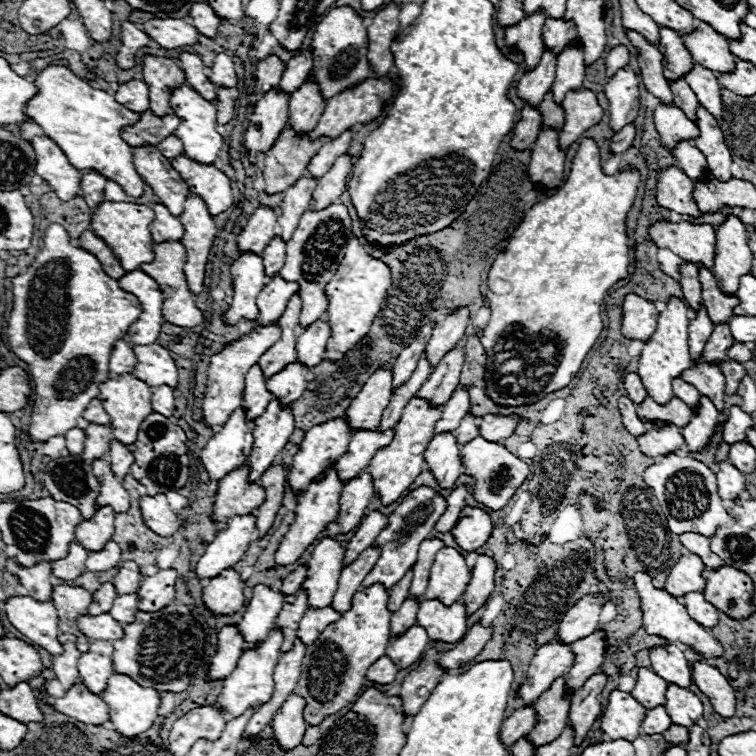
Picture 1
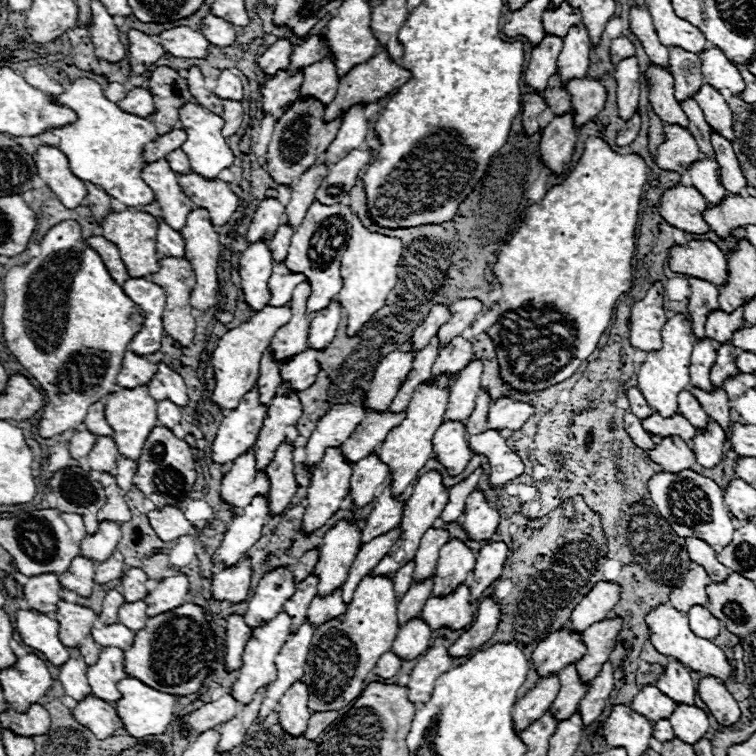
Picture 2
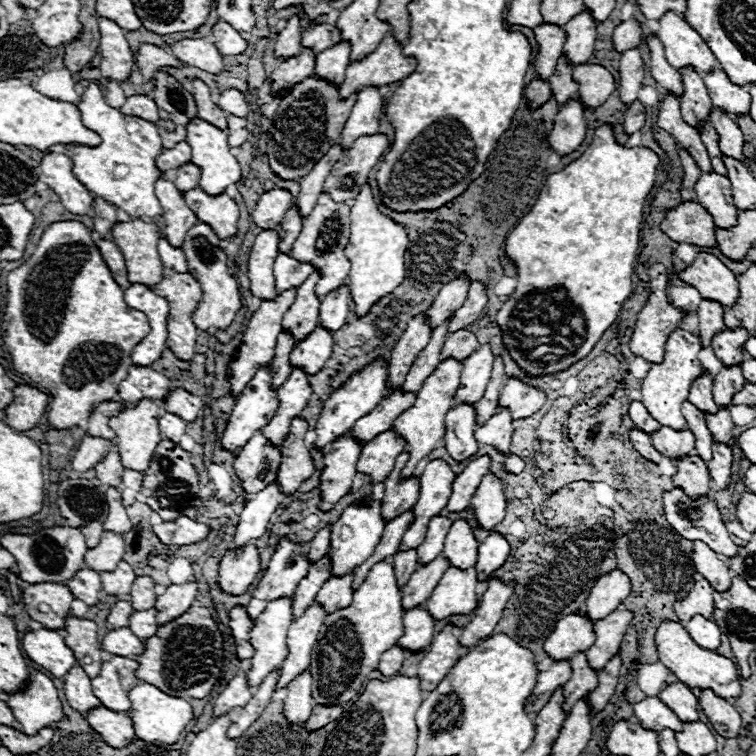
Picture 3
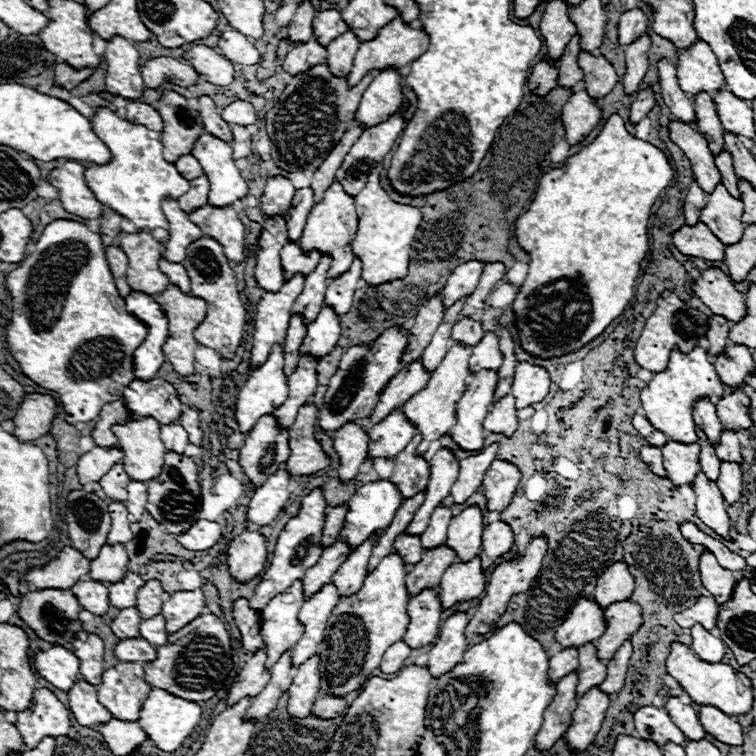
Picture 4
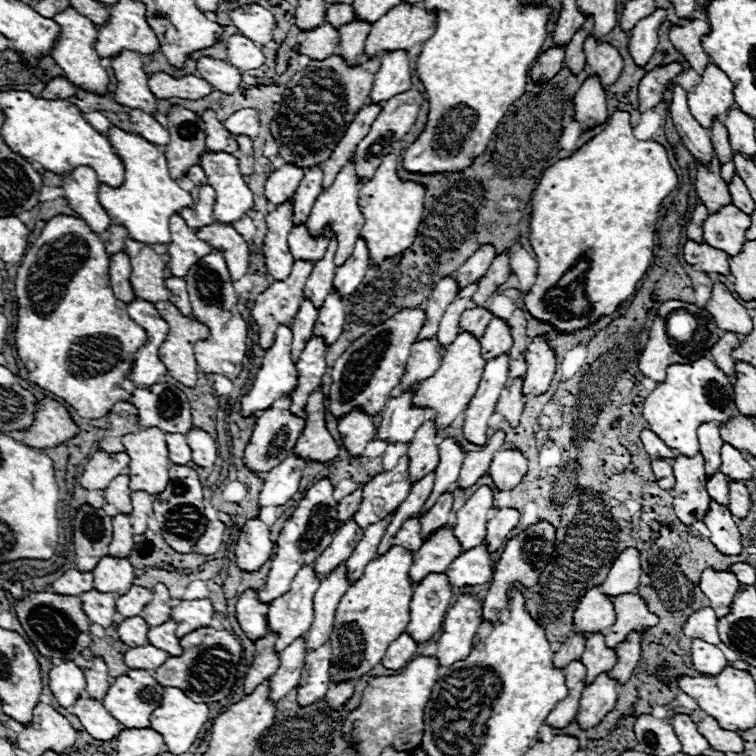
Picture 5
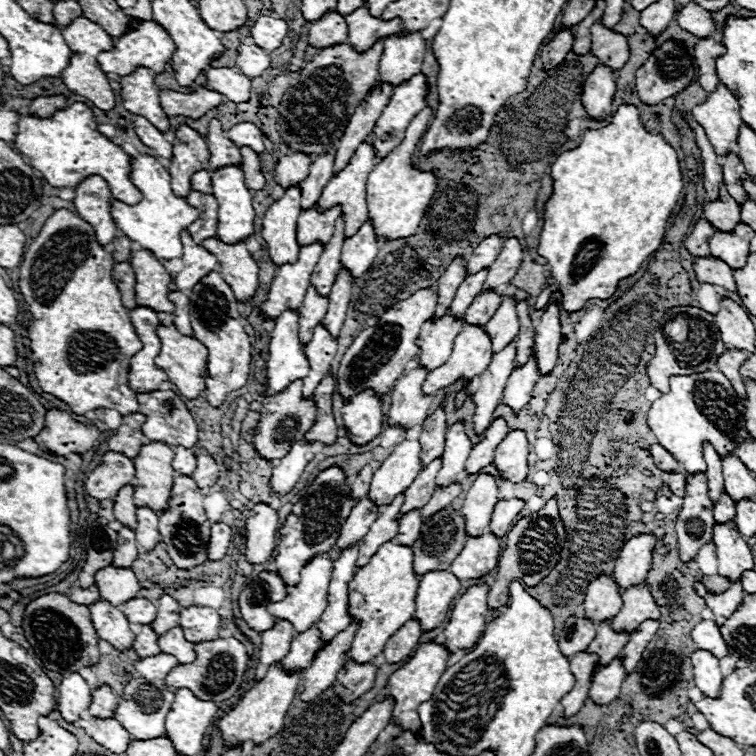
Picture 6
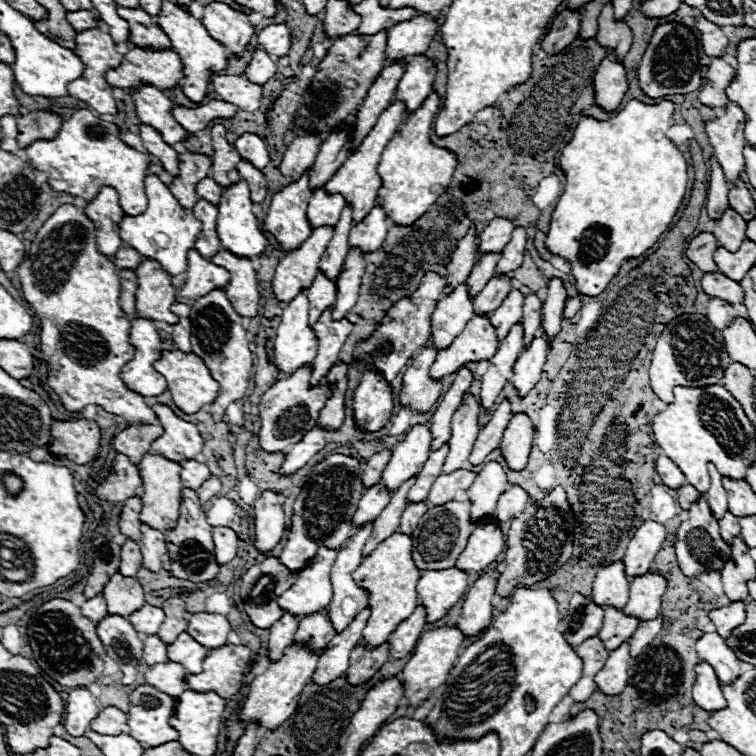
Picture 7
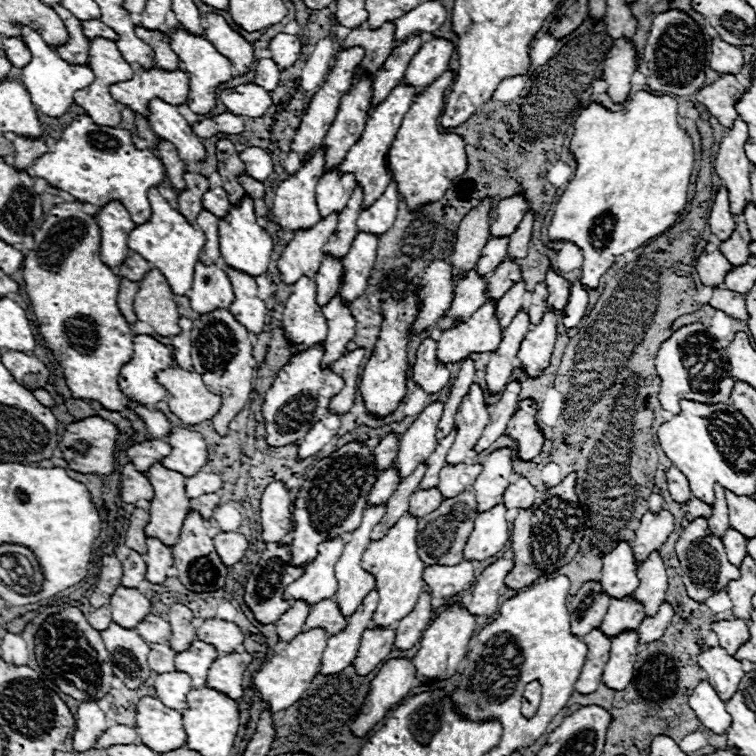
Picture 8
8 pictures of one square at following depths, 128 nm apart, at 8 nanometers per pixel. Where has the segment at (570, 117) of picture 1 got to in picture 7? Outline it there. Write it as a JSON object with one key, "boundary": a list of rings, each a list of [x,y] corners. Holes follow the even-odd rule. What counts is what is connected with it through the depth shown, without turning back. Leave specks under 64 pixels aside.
{"boundary":[[[606,4],[602,8],[602,14],[598,16],[598,34],[596,34],[596,40],[606,50],[614,50],[614,54],[616,54],[616,58],[620,62],[624,60],[624,56],[630,50],[632,32],[630,32],[630,28],[624,22],[616,22],[614,20],[612,4]]]}

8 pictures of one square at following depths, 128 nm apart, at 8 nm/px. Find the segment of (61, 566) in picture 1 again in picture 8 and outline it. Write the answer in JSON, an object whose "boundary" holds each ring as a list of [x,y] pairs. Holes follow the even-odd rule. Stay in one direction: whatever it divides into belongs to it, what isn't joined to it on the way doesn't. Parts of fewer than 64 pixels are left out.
{"boundary":[[[112,622],[106,630],[100,632],[106,644],[106,650],[112,656],[114,674],[130,688],[140,688],[150,676],[150,668],[146,656],[150,646],[136,634],[136,630],[128,630]]]}

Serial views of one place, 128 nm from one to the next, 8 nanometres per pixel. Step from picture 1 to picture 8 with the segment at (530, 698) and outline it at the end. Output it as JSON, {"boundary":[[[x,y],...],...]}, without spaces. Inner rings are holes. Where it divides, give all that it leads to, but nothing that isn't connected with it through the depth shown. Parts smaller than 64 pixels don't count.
{"boundary":[[[620,542],[610,554],[604,556],[604,566],[600,572],[602,592],[610,594],[610,598],[626,598],[634,594],[638,588],[636,570],[638,564],[632,556],[630,544]]]}

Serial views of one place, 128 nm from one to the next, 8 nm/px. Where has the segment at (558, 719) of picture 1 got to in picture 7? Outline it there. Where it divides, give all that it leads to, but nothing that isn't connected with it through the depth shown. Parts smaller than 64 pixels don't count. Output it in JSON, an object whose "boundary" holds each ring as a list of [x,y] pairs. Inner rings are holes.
{"boundary":[[[608,606],[604,610],[604,624],[600,630],[600,638],[602,644],[606,644],[606,650],[614,650],[618,648],[622,642],[626,642],[638,628],[638,620],[630,618],[630,616],[622,616],[620,610]]]}

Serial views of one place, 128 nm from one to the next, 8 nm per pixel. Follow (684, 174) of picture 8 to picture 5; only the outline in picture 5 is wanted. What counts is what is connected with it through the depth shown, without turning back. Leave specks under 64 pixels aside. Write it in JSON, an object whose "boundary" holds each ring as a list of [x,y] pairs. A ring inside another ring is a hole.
{"boundary":[[[622,110],[614,112],[608,118],[606,128],[570,158],[550,166],[542,174],[534,198],[530,200],[530,246],[538,262],[536,282],[524,296],[524,306],[530,316],[554,326],[562,334],[570,334],[588,328],[602,316],[618,310],[620,304],[636,292],[638,282],[652,262],[654,226],[660,202],[676,184],[678,176],[670,166],[666,148],[654,140],[638,140],[632,134],[630,114]]]}

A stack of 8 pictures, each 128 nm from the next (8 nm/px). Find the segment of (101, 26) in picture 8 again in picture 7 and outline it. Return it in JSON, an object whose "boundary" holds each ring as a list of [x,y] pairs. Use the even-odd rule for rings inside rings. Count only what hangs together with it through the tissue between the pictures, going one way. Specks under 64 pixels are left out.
{"boundary":[[[76,10],[66,14],[66,20],[70,22],[70,26],[74,26],[74,30],[86,30],[86,28],[98,28],[98,14],[90,12],[90,10]]]}

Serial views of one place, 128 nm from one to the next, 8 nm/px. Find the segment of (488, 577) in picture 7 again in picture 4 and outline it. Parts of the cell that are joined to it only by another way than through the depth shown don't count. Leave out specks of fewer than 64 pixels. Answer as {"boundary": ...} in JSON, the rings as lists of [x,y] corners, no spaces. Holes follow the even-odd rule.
{"boundary":[[[464,612],[448,616],[446,622],[442,624],[434,648],[428,650],[428,662],[426,662],[426,668],[434,678],[446,674],[458,662],[462,662],[462,656],[466,652],[466,636],[464,636],[466,624],[468,618]]]}

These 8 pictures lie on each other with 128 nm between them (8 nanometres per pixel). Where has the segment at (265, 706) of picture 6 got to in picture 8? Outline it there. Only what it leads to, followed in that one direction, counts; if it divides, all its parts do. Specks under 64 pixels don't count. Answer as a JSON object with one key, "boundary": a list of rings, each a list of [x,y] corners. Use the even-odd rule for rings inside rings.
{"boundary":[[[322,628],[300,632],[294,640],[290,640],[286,644],[282,654],[276,654],[274,658],[270,658],[270,662],[264,664],[262,670],[256,672],[252,682],[260,692],[260,700],[268,704],[272,714],[278,714],[278,712],[290,708],[308,690],[310,682],[318,674],[318,664],[322,662],[322,652],[326,648],[326,640],[328,640],[328,636]]]}

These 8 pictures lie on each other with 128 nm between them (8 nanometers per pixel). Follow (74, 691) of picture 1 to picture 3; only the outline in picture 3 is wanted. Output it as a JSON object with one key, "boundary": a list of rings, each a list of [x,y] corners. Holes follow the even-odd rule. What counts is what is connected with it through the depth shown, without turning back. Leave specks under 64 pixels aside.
{"boundary":[[[98,706],[94,710],[88,710],[84,718],[90,724],[90,728],[98,732],[102,740],[112,748],[122,748],[126,746],[126,742],[136,738],[134,726],[128,714],[118,714],[114,710],[106,710],[104,706]]]}

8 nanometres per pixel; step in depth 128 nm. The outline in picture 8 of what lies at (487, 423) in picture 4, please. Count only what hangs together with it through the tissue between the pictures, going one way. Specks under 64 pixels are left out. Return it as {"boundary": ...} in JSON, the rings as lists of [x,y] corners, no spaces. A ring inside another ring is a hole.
{"boundary":[[[550,310],[544,314],[542,322],[524,336],[522,346],[518,350],[518,360],[520,360],[518,368],[528,378],[538,378],[538,374],[544,368],[548,368],[556,342],[556,324],[558,324],[558,314]]]}

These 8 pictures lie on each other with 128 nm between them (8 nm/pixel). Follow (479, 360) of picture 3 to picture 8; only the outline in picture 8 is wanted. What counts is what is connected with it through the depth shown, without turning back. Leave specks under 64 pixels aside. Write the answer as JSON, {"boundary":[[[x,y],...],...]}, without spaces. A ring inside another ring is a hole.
{"boundary":[[[516,282],[498,302],[496,302],[496,310],[498,310],[498,322],[502,328],[506,328],[512,318],[518,314],[518,310],[522,310],[522,300],[524,300],[526,288],[524,282]]]}

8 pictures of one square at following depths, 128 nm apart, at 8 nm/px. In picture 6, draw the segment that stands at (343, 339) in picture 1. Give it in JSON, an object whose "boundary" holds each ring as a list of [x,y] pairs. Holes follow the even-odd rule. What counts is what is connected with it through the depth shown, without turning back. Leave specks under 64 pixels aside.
{"boundary":[[[426,106],[410,122],[402,142],[382,162],[378,162],[368,176],[366,206],[368,206],[368,216],[374,226],[374,232],[378,234],[378,240],[398,240],[398,238],[406,238],[406,236],[414,234],[420,226],[420,220],[424,218],[424,212],[426,212],[432,196],[434,196],[436,176],[430,172],[418,172],[410,166],[410,158],[412,158],[420,138],[424,136],[430,120],[432,120],[432,110]]]}

